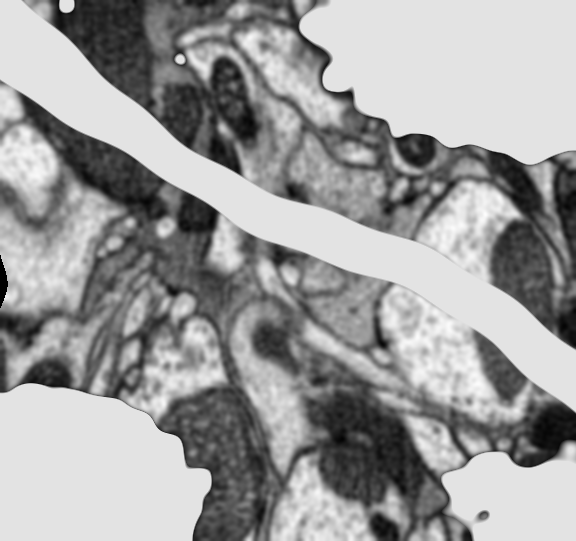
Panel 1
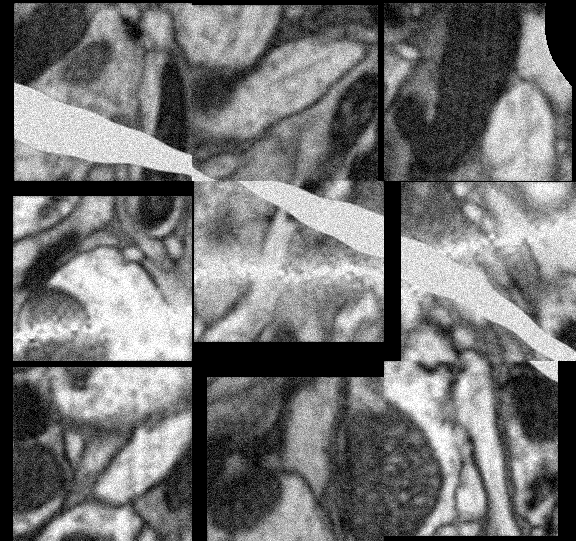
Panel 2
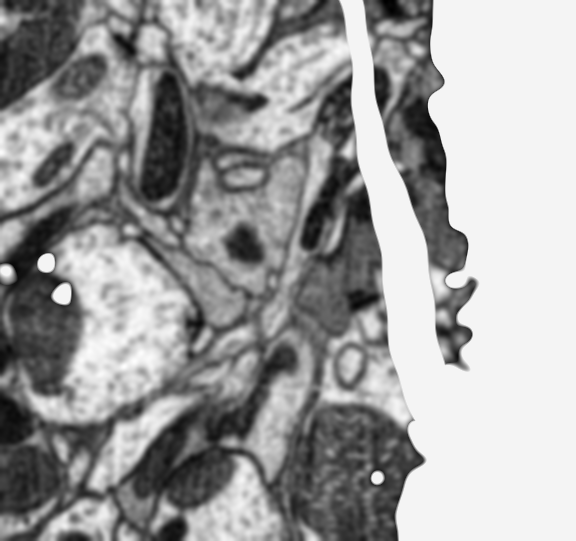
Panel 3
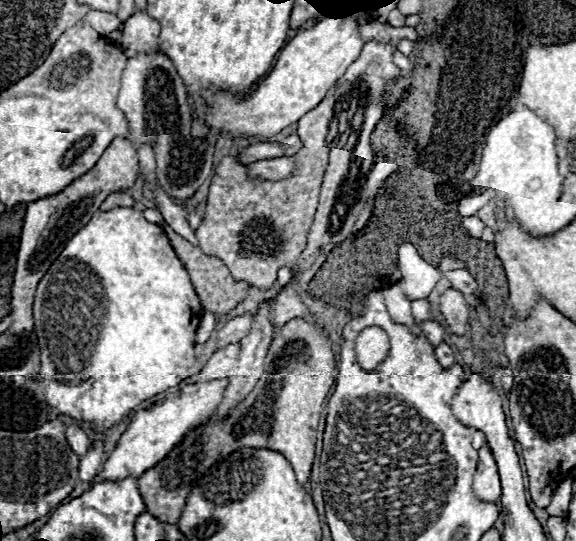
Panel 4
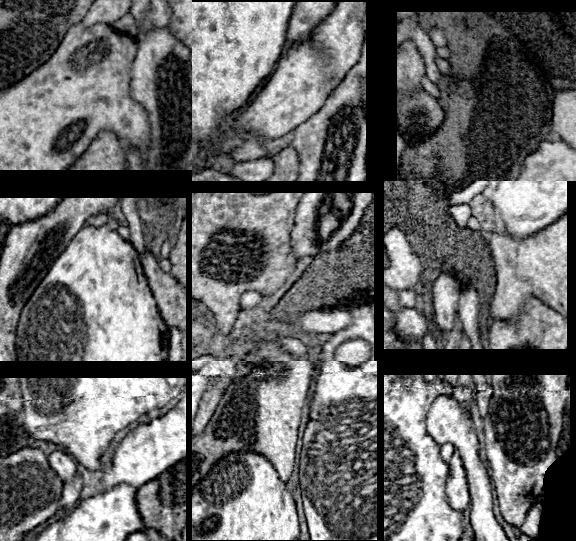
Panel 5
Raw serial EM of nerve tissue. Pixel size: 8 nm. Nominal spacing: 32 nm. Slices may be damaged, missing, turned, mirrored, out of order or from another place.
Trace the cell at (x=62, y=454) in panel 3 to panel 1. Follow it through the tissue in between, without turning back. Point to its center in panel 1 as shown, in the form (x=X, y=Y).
(x=504, y=445)

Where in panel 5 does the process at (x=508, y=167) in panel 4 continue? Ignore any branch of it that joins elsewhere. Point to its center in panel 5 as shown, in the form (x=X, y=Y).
(x=534, y=186)

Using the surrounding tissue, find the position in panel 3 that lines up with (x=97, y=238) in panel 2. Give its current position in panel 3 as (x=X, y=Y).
(x=91, y=213)

